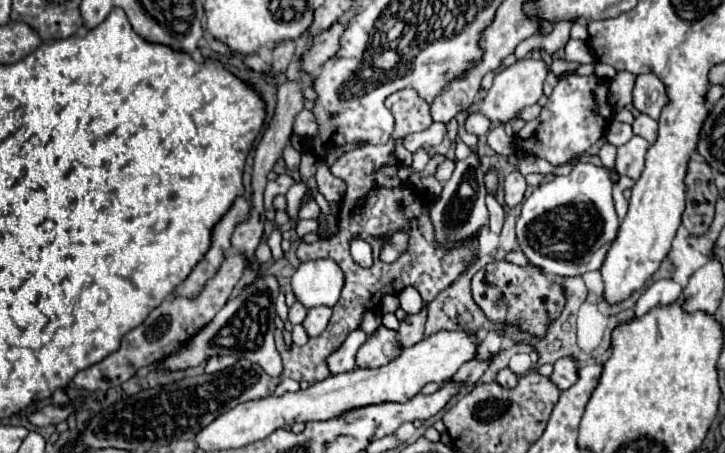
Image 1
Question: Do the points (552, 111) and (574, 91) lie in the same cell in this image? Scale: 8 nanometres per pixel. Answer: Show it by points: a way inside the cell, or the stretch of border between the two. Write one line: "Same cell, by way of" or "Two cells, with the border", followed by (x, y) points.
Same cell, by way of (566, 103)

